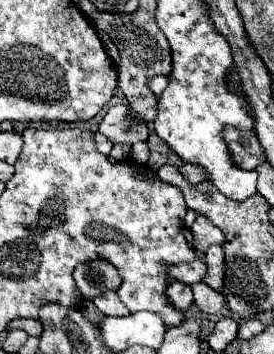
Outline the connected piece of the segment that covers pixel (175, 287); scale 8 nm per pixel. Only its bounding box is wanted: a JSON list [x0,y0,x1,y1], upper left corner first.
[167,281,193,313]

